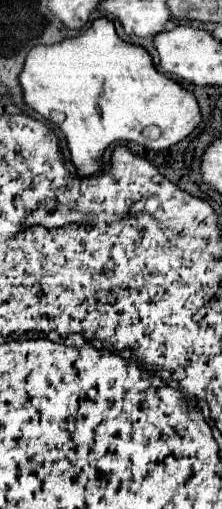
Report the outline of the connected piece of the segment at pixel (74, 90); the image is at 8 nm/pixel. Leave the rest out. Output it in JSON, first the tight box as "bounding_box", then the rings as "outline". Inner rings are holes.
{"bounding_box":[20,16,202,178],"outline":[[[104,16],[94,20],[80,36],[50,46],[34,46],[24,62],[20,84],[32,110],[44,118],[52,112],[66,116],[60,130],[68,140],[72,164],[82,178],[100,168],[104,150],[112,142],[132,140],[152,150],[164,150],[184,140],[202,122],[196,96],[160,74],[142,46],[120,40],[114,24]],[[148,126],[158,126],[162,136],[158,140],[146,138],[142,132]]]}

